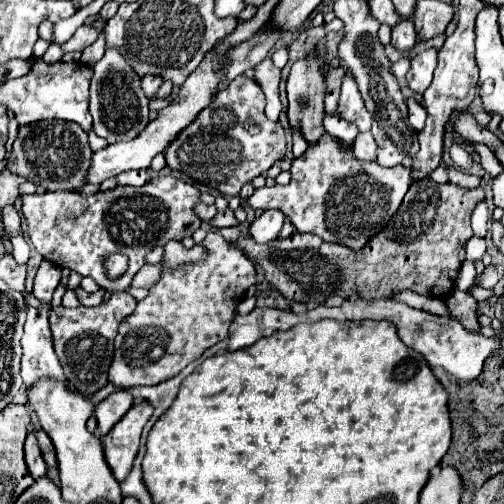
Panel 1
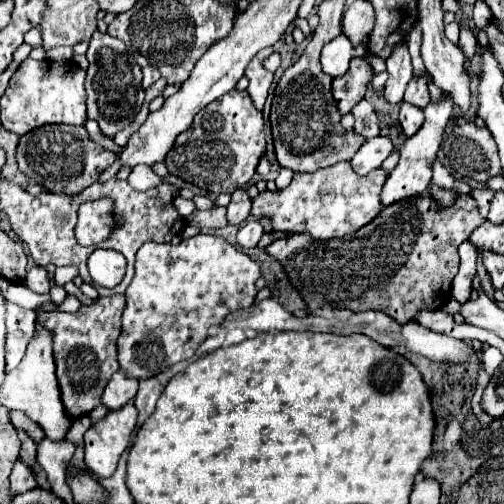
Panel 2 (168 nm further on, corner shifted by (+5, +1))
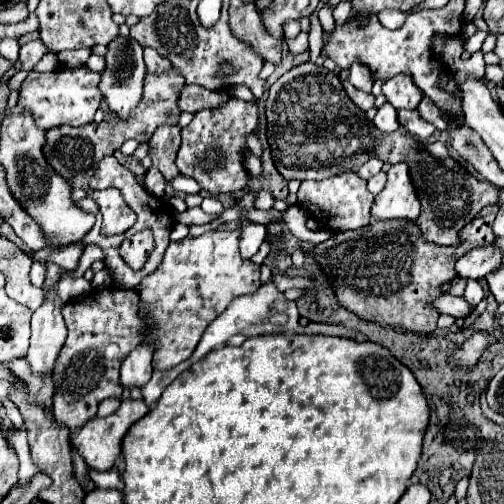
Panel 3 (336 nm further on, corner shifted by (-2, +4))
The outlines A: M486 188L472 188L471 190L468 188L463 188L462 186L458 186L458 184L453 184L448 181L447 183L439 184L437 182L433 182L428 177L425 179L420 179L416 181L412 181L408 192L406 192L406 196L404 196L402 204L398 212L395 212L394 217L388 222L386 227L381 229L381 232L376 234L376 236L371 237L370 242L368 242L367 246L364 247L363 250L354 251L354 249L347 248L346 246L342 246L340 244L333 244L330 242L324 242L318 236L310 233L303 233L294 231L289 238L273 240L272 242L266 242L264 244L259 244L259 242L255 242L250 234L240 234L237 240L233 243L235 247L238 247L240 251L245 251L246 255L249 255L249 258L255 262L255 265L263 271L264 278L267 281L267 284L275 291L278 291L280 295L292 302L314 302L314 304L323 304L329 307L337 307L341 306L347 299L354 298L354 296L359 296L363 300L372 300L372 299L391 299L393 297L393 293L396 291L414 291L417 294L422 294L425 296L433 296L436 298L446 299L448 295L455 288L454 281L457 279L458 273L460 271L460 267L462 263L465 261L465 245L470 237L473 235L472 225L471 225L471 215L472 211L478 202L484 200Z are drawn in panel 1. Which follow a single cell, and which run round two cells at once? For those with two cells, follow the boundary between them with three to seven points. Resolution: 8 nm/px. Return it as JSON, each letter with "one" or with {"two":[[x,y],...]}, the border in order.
{"A":"one"}

